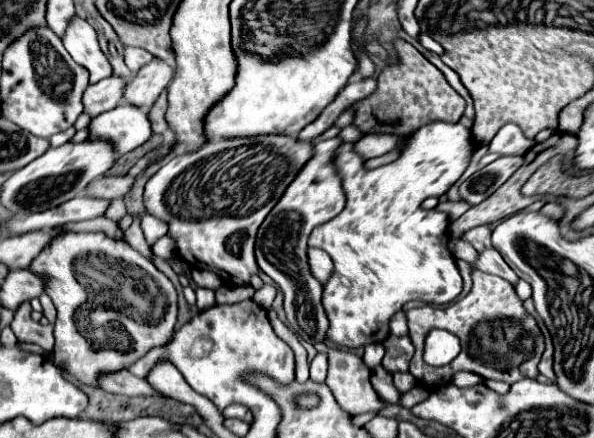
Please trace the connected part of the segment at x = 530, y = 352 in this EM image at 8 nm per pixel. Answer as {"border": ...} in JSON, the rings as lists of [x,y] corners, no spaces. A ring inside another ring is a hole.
{"border":[[[474,271],[472,277],[474,277],[474,287],[470,295],[452,303],[450,307],[442,309],[442,307],[424,305],[406,311],[408,335],[416,345],[416,353],[410,363],[410,373],[424,387],[436,389],[442,383],[448,383],[452,375],[458,371],[470,371],[482,375],[484,379],[506,381],[510,385],[516,383],[518,379],[538,375],[536,365],[544,351],[544,337],[536,321],[522,307],[522,301],[518,299],[514,287],[504,279],[482,271]],[[430,329],[446,329],[460,337],[462,351],[452,363],[444,367],[430,367],[422,361],[422,341]]]}

